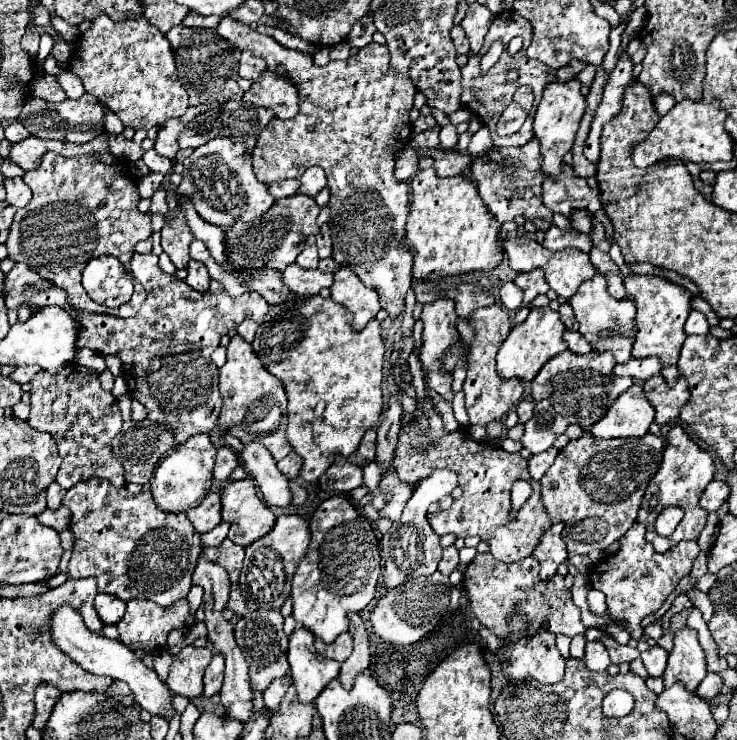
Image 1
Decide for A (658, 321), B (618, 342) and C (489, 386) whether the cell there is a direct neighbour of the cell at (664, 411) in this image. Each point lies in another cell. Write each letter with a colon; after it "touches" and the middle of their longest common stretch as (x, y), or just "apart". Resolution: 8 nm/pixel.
A: touches (667, 383)
B: apart
C: apart

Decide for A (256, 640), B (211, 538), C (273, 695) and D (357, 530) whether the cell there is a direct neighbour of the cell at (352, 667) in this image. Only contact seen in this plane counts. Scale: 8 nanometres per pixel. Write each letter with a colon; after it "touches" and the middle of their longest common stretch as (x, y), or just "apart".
A: apart
B: apart
C: apart
D: touches (347, 618)

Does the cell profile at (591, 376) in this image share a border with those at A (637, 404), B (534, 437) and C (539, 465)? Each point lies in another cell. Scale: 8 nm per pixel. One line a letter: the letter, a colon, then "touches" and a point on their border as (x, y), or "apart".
A: touches (610, 406)
B: touches (553, 409)
C: apart

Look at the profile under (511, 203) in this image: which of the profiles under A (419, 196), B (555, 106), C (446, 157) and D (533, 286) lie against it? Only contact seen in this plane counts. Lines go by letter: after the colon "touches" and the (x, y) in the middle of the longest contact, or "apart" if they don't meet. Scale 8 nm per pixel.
A: touches (484, 202)
B: touches (540, 153)
C: touches (470, 166)
D: apart

